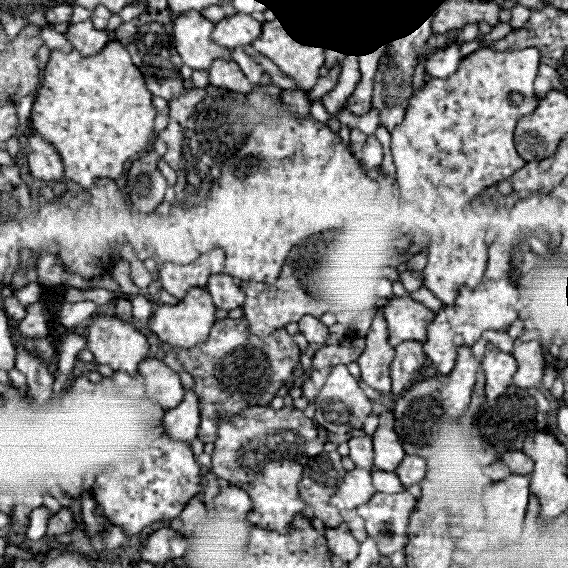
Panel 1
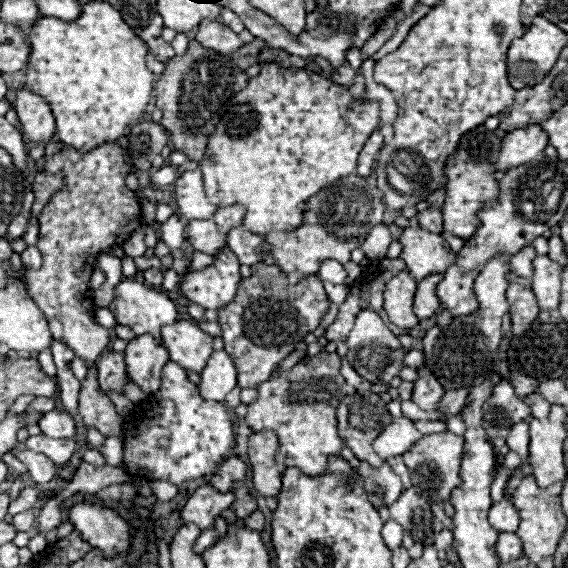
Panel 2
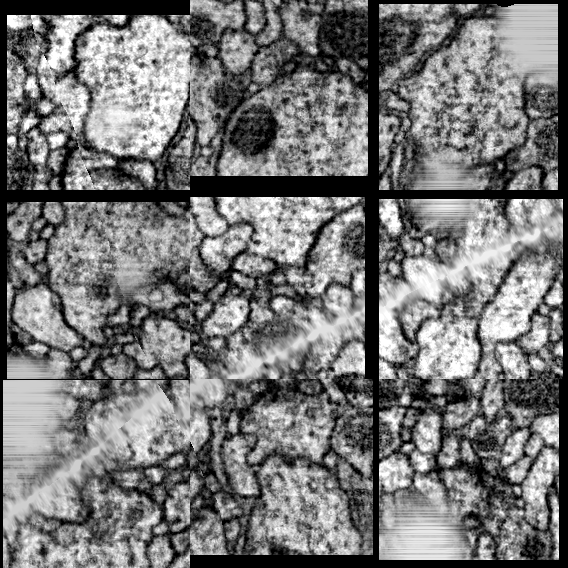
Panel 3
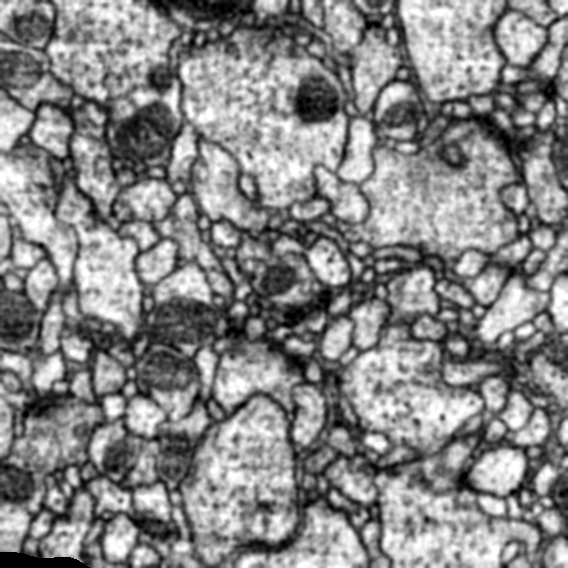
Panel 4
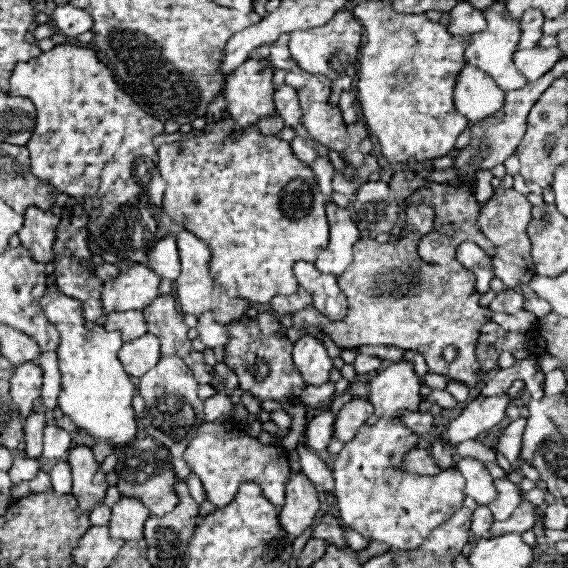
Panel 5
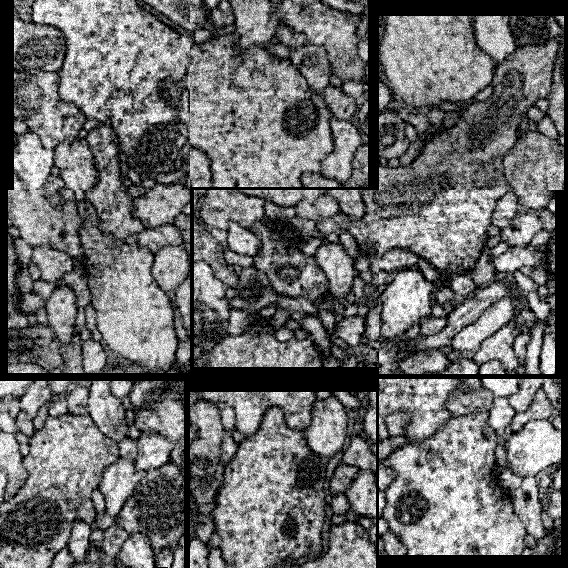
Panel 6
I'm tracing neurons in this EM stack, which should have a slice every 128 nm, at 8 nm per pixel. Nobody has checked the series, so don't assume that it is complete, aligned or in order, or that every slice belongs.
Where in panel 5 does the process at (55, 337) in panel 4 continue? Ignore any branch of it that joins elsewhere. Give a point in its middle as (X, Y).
(35, 425)

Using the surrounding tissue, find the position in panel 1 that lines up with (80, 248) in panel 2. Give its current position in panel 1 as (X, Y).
(61, 282)

